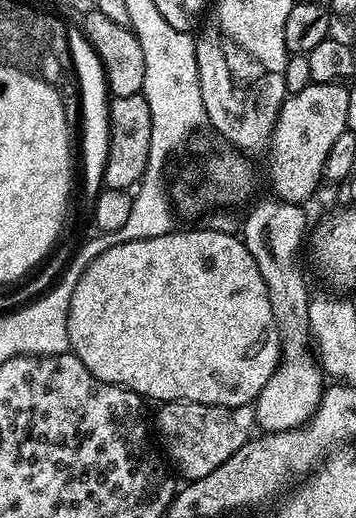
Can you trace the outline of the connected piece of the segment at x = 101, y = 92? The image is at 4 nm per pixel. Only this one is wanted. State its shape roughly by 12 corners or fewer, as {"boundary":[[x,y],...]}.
{"boundary":[[76,27],[67,55],[80,96],[82,180],[103,187],[110,95],[102,62]]}

